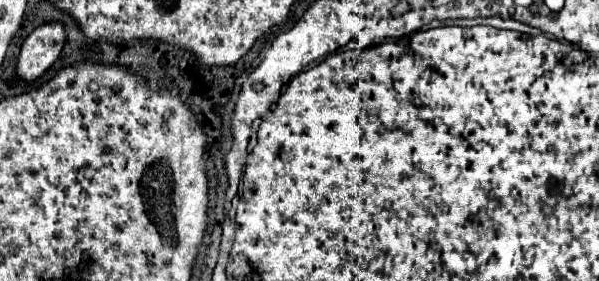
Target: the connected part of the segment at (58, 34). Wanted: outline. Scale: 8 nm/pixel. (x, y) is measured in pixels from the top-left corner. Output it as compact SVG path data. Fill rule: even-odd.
M59 23L37 27L21 45L17 59L17 77L21 81L35 81L59 57L65 43L65 29Z

